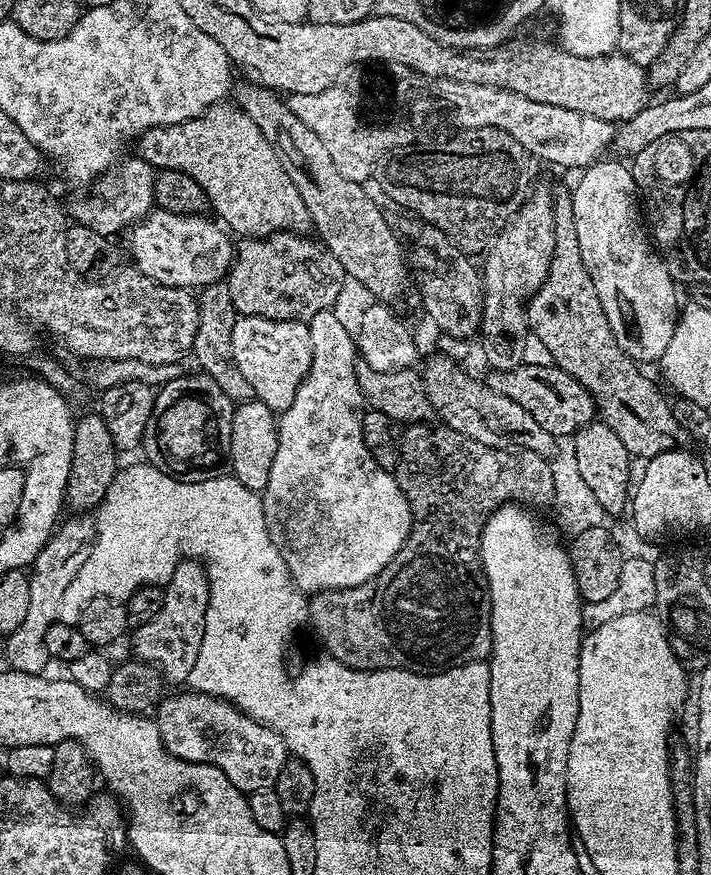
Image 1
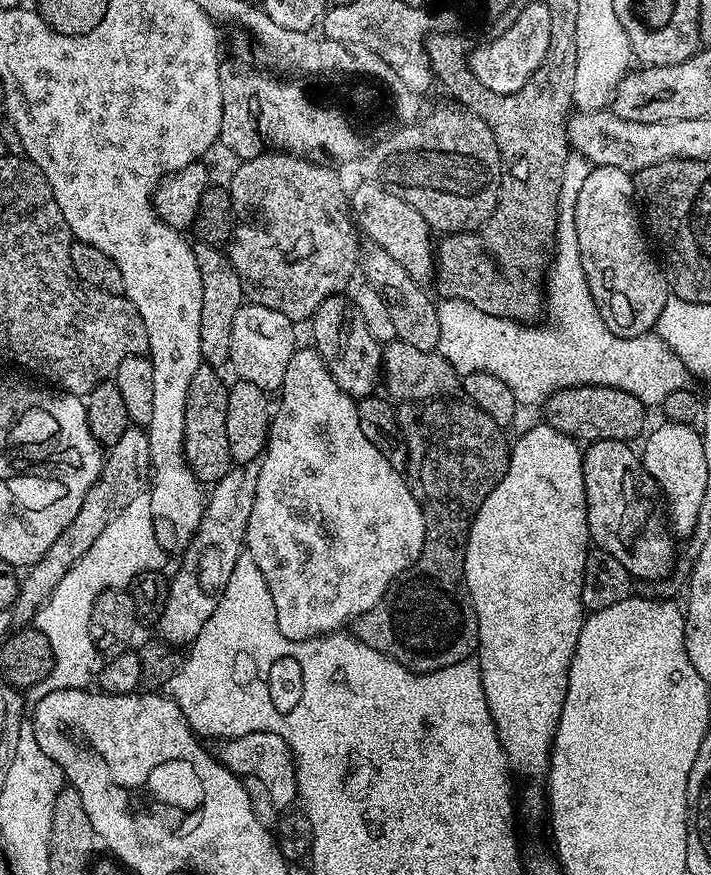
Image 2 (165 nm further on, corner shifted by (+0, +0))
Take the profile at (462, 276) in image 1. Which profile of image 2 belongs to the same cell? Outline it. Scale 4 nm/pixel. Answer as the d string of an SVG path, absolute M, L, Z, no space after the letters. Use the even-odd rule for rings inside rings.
M369 182L360 184L350 192L350 212L358 225L359 231L372 239L375 247L386 250L398 266L402 266L421 286L428 286L434 280L434 237L433 229L428 227L426 218L410 206L410 202L402 202L390 190L386 190L381 184Z

